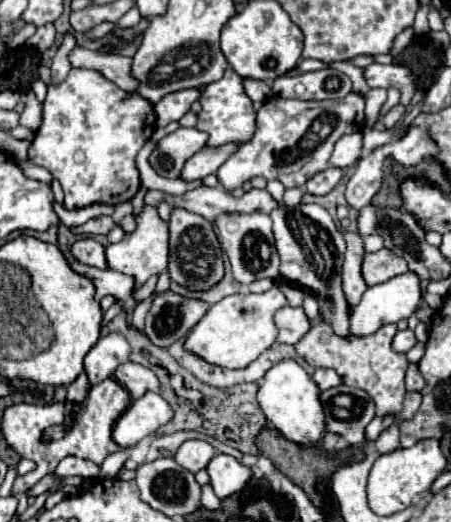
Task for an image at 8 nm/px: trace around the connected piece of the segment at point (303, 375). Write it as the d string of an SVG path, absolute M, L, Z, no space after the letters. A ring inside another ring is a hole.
M281 359L263 375L263 385L259 385L257 401L267 417L267 423L275 427L281 435L285 435L289 441L313 445L323 437L325 423L323 409L319 403L319 387L295 359Z

